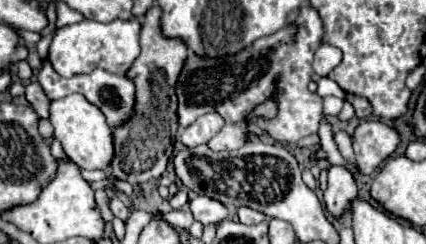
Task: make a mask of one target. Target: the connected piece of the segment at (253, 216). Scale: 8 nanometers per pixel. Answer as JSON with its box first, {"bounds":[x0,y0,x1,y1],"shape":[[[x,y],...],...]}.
{"bounds":[237,208,267,224],"shape":[[[239,208],[237,214],[239,214],[239,222],[241,222],[241,224],[259,224],[259,222],[267,220],[261,212],[251,210],[251,208]]]}

